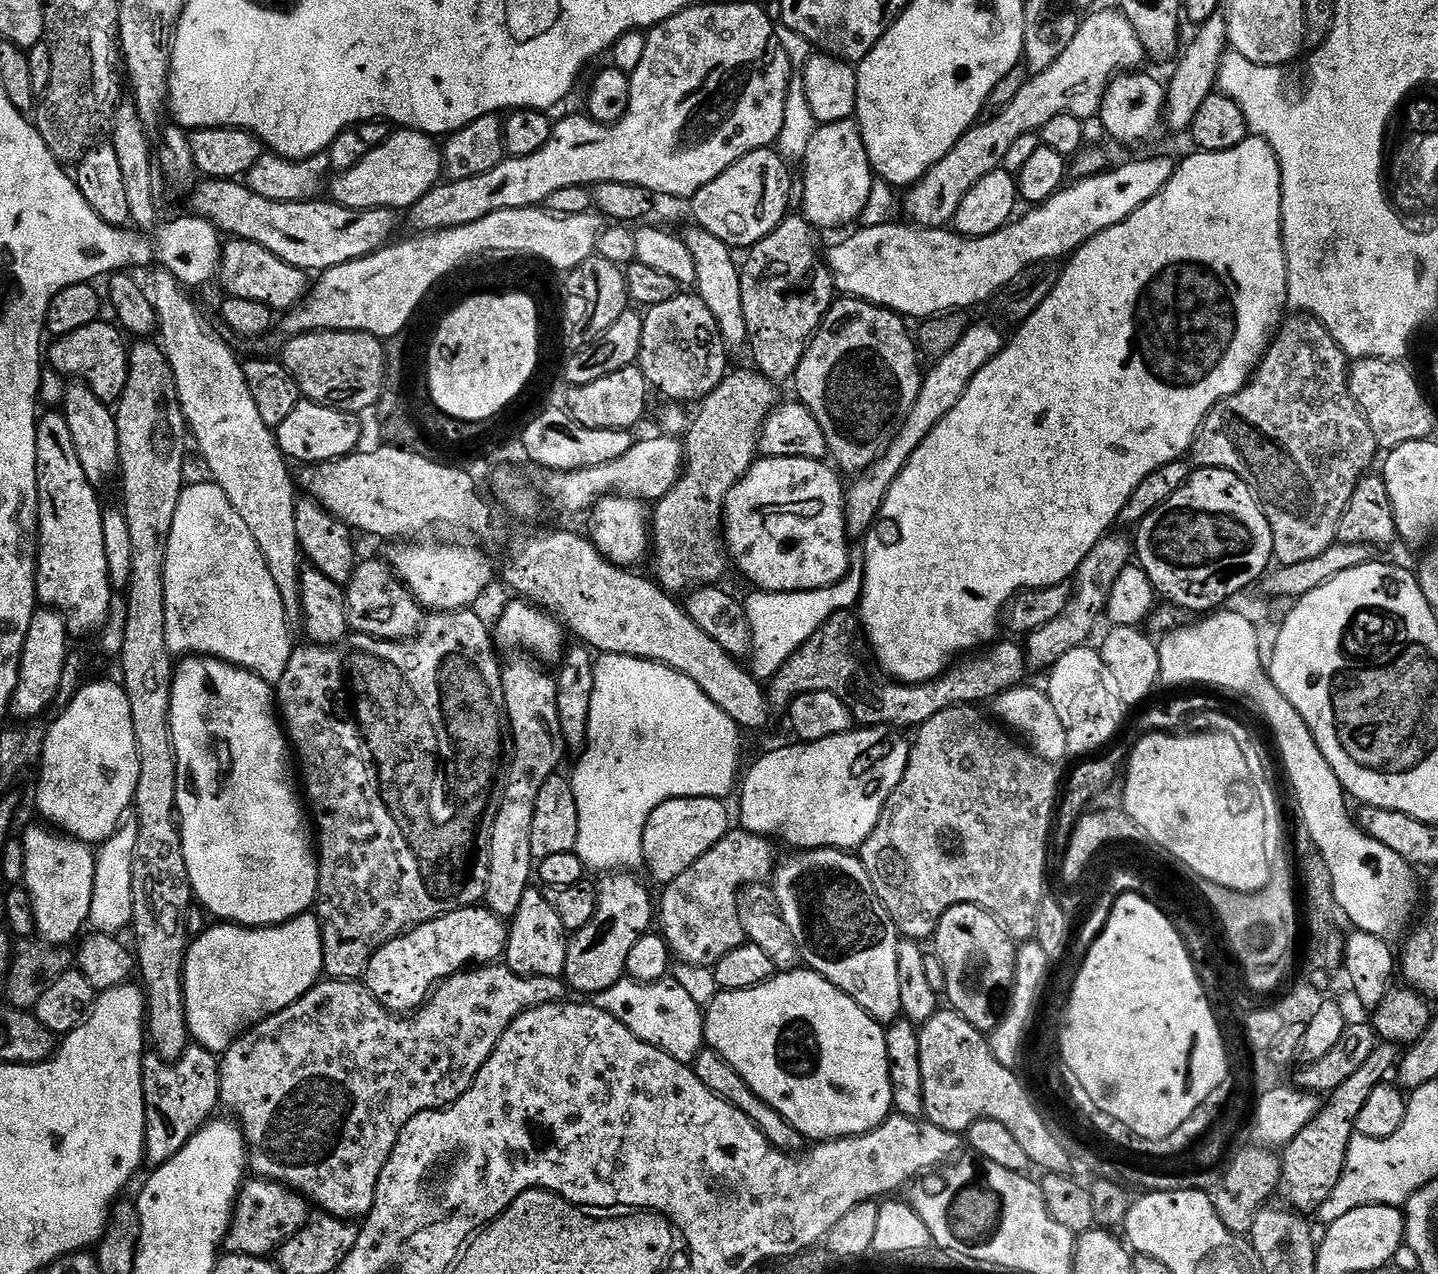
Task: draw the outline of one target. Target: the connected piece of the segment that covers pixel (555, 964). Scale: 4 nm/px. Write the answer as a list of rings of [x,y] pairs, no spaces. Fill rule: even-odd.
[[[529,886],[526,894],[522,894],[518,914],[510,917],[508,949],[504,951],[503,959],[506,967],[519,976],[563,977],[569,939],[570,934],[562,926],[562,918],[558,918],[558,910],[554,910],[547,895],[539,887]]]

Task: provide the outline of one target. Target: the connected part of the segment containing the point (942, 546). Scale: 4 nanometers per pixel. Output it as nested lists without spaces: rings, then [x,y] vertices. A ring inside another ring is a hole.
[[[1251,134],[1242,142],[1238,142],[1238,146],[1234,146],[1225,152],[1201,152],[1196,150],[1193,153],[1193,156],[1186,157],[1184,161],[1181,159],[1177,163],[1176,171],[1172,173],[1170,182],[1166,182],[1163,190],[1154,198],[1150,198],[1150,202],[1143,204],[1137,212],[1130,214],[1130,218],[1126,218],[1118,226],[1110,226],[1102,234],[1090,238],[1081,248],[1076,249],[1071,256],[1067,257],[1065,264],[1068,265],[1065,266],[1064,273],[1061,271],[1057,275],[1054,290],[1050,290],[1050,294],[1036,307],[1034,314],[1030,314],[1030,318],[1023,320],[1017,327],[1020,329],[1013,336],[1010,336],[1003,350],[990,362],[986,362],[986,366],[982,366],[982,370],[978,370],[978,374],[974,374],[974,382],[970,382],[966,394],[962,394],[962,398],[958,398],[958,406],[954,406],[954,410],[950,410],[950,414],[946,414],[942,418],[942,422],[934,425],[928,437],[918,446],[918,450],[914,450],[910,462],[900,471],[898,478],[890,486],[884,504],[880,507],[880,514],[876,518],[876,523],[873,524],[872,529],[862,540],[862,544],[864,544],[864,561],[862,561],[864,585],[858,605],[858,619],[863,639],[866,641],[867,647],[868,644],[872,647],[872,656],[876,659],[877,666],[881,668],[879,671],[885,677],[901,684],[924,684],[925,681],[942,675],[961,654],[975,653],[981,646],[987,646],[997,639],[996,631],[1000,628],[1000,622],[1002,626],[1002,613],[1017,593],[1024,589],[1050,587],[1064,581],[1071,581],[1075,577],[1078,566],[1086,558],[1086,554],[1090,554],[1090,550],[1094,550],[1096,543],[1109,535],[1111,528],[1108,527],[1119,521],[1122,506],[1126,506],[1130,494],[1134,494],[1134,490],[1138,490],[1138,486],[1142,486],[1146,474],[1154,474],[1154,470],[1187,457],[1191,453],[1192,444],[1196,441],[1198,430],[1204,419],[1210,414],[1212,407],[1218,401],[1225,400],[1227,396],[1238,394],[1238,390],[1244,388],[1245,384],[1252,379],[1253,372],[1260,365],[1261,360],[1264,359],[1264,355],[1267,354],[1273,340],[1276,339],[1276,334],[1286,319],[1284,308],[1289,307],[1288,263],[1286,262],[1284,237],[1282,236],[1282,176],[1278,158],[1272,147],[1262,137]]]

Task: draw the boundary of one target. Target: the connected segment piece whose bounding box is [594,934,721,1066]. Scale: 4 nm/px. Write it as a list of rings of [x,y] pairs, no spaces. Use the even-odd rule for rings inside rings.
[[[649,934],[634,942],[630,958],[626,958],[627,975],[636,980],[625,978],[614,982],[610,990],[595,993],[594,1003],[598,1010],[609,1012],[630,1034],[642,1038],[650,1046],[670,1054],[678,1062],[686,1065],[696,1063],[698,1054],[705,1051],[704,1013],[702,1006],[714,1002],[716,993],[721,991],[713,969],[699,968],[680,962],[676,968],[676,984],[672,980],[660,980],[668,972],[670,953],[668,943],[659,934]]]

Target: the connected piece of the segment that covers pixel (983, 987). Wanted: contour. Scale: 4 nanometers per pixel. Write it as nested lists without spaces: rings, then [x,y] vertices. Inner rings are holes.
[[[959,904],[950,906],[946,914],[936,927],[934,937],[934,954],[942,962],[942,970],[946,970],[946,986],[943,995],[950,1003],[951,1011],[957,1012],[970,1026],[974,1026],[979,1032],[991,1034],[1000,1024],[1002,1013],[1006,1008],[1014,982],[1014,970],[1016,969],[1017,941],[1008,933],[984,908],[977,904]]]

